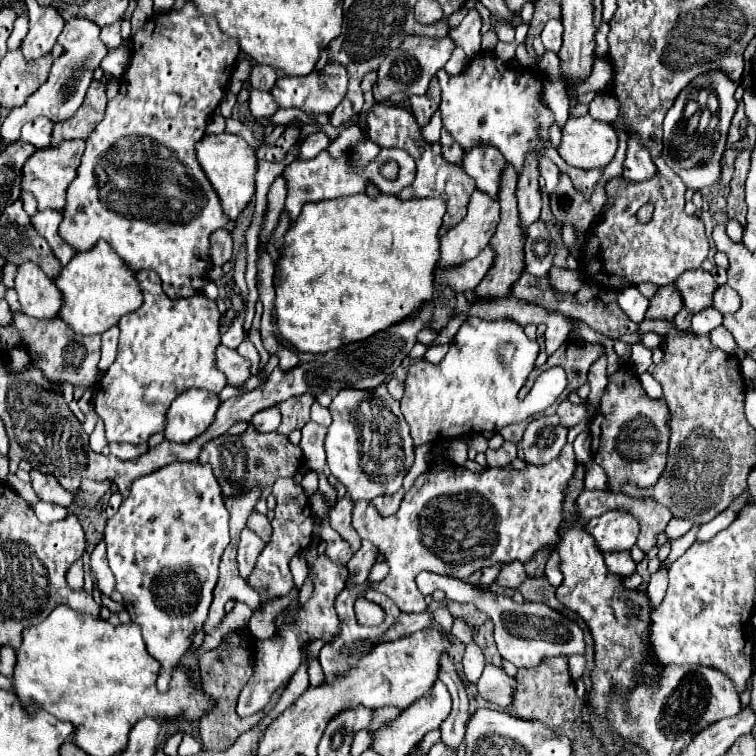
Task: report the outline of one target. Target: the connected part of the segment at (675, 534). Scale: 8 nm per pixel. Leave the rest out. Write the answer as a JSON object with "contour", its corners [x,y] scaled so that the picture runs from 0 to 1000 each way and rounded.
{"contour":[[[888,685],[888,690],[882,693],[882,698],[880,698],[880,706],[888,712],[888,714],[893,714],[893,712],[901,712],[909,701],[914,698],[914,690],[909,690],[909,688],[901,688],[901,685]]]}

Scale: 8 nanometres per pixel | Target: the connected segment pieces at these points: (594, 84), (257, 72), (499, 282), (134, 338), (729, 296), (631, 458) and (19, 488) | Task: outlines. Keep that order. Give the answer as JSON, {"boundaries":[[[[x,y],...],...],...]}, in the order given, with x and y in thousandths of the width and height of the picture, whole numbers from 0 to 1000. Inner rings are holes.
{"boundaries":[[[[787,77],[776,108],[766,108],[766,124],[803,119],[803,114],[808,111],[808,101],[811,101],[808,85],[800,77]]],[[[337,85],[335,93],[332,93],[332,101],[329,101],[332,114],[340,116],[340,119],[351,119],[351,122],[356,122],[361,116],[366,103],[369,103],[369,98],[361,90],[345,87],[345,85]]],[[[671,217],[671,225],[665,225],[665,246],[660,249],[660,267],[663,267],[663,294],[657,299],[655,312],[649,315],[649,331],[655,331],[655,347],[649,357],[644,360],[644,368],[628,381],[631,392],[647,392],[647,394],[671,394],[676,376],[689,365],[692,360],[692,310],[687,310],[687,275],[681,272],[681,241],[684,230],[676,225],[676,217]]],[[[184,357],[181,373],[189,386],[189,402],[173,415],[165,415],[157,423],[157,466],[147,487],[134,497],[131,516],[126,521],[126,545],[139,558],[139,571],[144,585],[171,585],[171,587],[192,587],[197,577],[205,571],[216,571],[218,563],[218,545],[221,537],[237,524],[242,516],[250,513],[271,513],[284,521],[295,516],[300,508],[300,500],[295,492],[284,484],[284,460],[292,452],[290,429],[292,415],[287,410],[287,402],[269,389],[258,389],[253,394],[237,394],[226,397],[216,386],[216,378],[210,373],[210,365],[200,357]]],[[[951,378],[943,389],[943,405],[954,413],[954,415],[964,415],[964,413],[975,413],[975,407],[980,405],[978,392],[972,389],[972,384],[967,384],[967,378]]],[[[821,484],[811,497],[806,497],[806,508],[800,513],[800,521],[795,524],[792,534],[792,550],[784,550],[779,558],[782,571],[782,603],[784,608],[800,622],[803,627],[803,648],[821,651],[824,640],[837,638],[840,643],[861,646],[872,635],[872,630],[880,622],[882,611],[882,593],[885,593],[885,542],[877,529],[864,529],[851,516],[848,505],[843,503],[843,495],[832,484]]],[[[11,627],[12,643],[25,653],[41,671],[46,669],[52,660],[42,646],[41,639],[28,636],[20,627]]]]}

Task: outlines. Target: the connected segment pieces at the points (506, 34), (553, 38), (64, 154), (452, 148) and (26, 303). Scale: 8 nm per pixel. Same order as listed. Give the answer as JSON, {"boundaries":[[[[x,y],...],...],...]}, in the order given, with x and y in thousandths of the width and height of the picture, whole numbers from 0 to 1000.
{"boundaries":[[[[649,24],[649,29],[655,32],[660,53],[665,53],[665,56],[681,56],[681,37],[679,34],[673,34],[668,29],[655,29],[652,24]]],[[[726,26],[716,42],[716,53],[724,66],[738,70],[743,61],[745,33],[742,26]]],[[[86,185],[78,193],[67,193],[67,196],[54,196],[49,198],[30,220],[28,225],[28,249],[36,254],[44,254],[44,259],[52,267],[52,278],[67,275],[81,280],[86,272],[86,251],[94,243],[94,238],[99,235],[102,220],[107,214],[112,198],[112,188],[110,185]]],[[[583,172],[583,188],[586,188],[586,206],[589,206],[589,212],[610,220],[610,206],[612,206],[612,201],[607,198],[607,190],[604,190],[597,180],[589,177],[589,172]]],[[[33,347],[22,354],[20,386],[28,410],[44,421],[70,421],[83,402],[78,381],[52,357],[52,352],[46,352],[46,347]]]]}

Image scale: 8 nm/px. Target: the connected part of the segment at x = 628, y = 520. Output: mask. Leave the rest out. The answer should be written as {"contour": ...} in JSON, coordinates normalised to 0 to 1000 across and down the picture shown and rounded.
{"contour":[[[806,675],[798,683],[782,685],[774,701],[787,712],[795,730],[819,730],[835,728],[845,706],[845,690],[829,675]]]}

